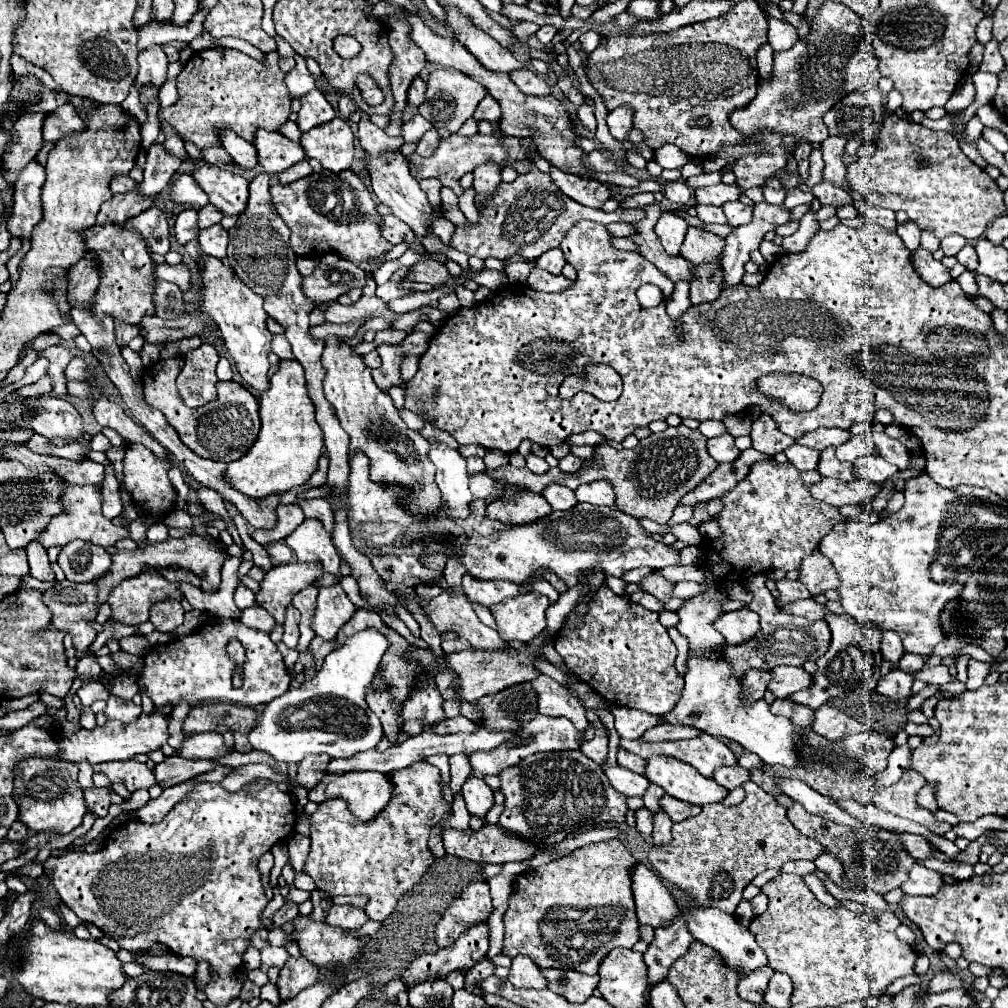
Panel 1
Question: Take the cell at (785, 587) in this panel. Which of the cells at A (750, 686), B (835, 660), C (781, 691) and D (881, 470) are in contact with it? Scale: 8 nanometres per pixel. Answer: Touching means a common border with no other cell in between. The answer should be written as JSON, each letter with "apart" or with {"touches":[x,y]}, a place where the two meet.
{"A":"apart","B":"apart","C":"apart","D":"apart"}

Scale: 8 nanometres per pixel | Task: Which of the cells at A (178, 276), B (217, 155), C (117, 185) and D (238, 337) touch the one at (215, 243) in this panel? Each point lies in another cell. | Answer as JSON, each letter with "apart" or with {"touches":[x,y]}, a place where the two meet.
{"A":"apart","B":"apart","C":"apart","D":{"touches":[214,257]}}

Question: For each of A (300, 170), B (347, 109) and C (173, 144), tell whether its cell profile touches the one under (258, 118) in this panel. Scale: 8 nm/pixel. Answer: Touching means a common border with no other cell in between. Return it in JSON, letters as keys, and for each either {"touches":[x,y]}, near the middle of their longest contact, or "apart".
{"A":"apart","B":"apart","C":{"touches":[172,128]}}

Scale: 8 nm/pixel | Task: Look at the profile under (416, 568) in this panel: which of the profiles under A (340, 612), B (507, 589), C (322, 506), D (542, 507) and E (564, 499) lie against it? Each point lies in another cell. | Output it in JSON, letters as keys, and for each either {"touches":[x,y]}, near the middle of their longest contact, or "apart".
{"A":"apart","B":{"touches":[493,579]},"C":{"touches":[330,506]},"D":{"touches":[512,526]},"E":{"touches":[567,510]}}

